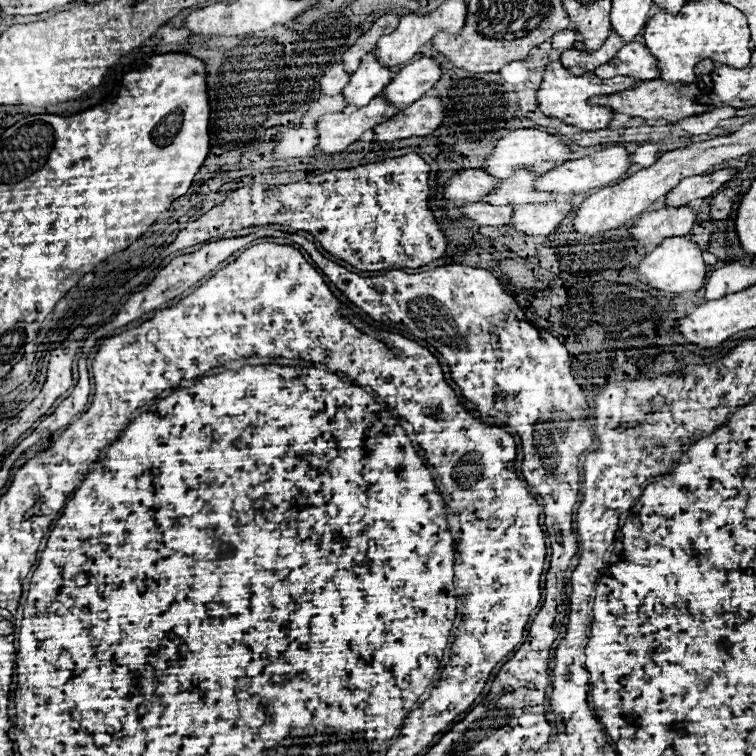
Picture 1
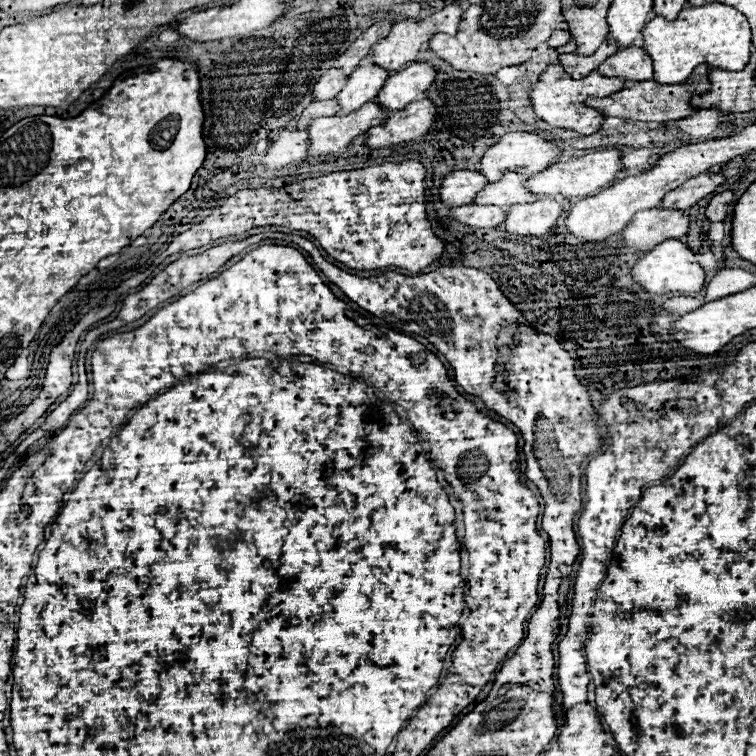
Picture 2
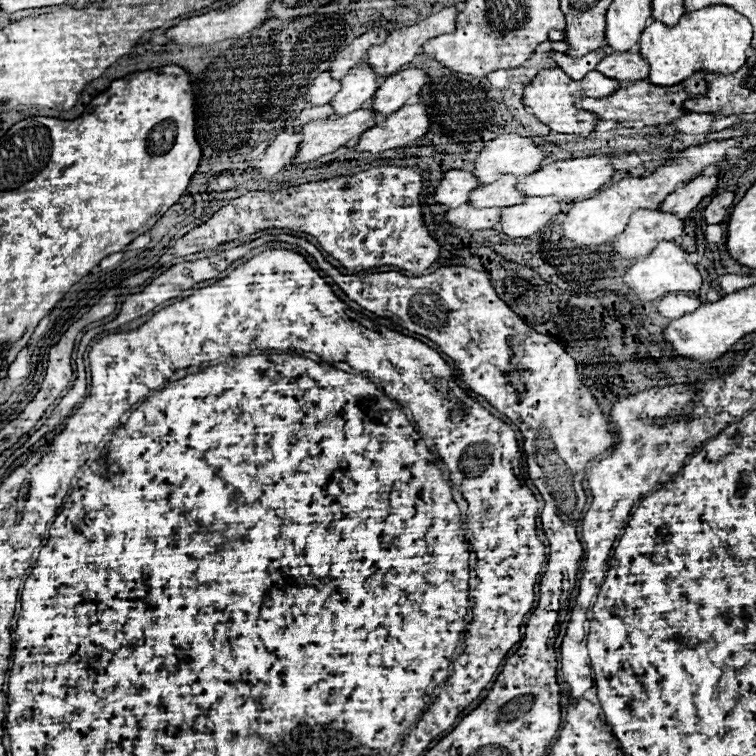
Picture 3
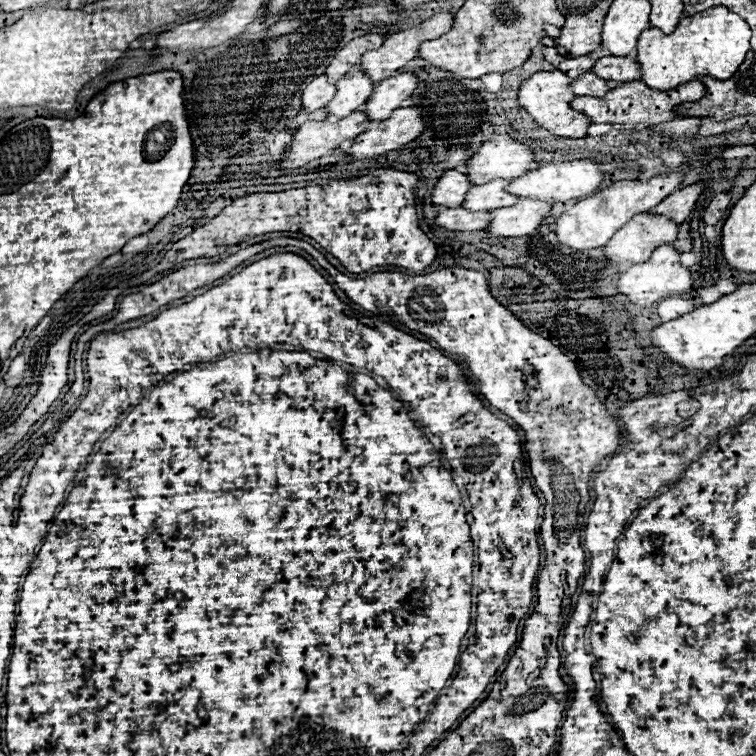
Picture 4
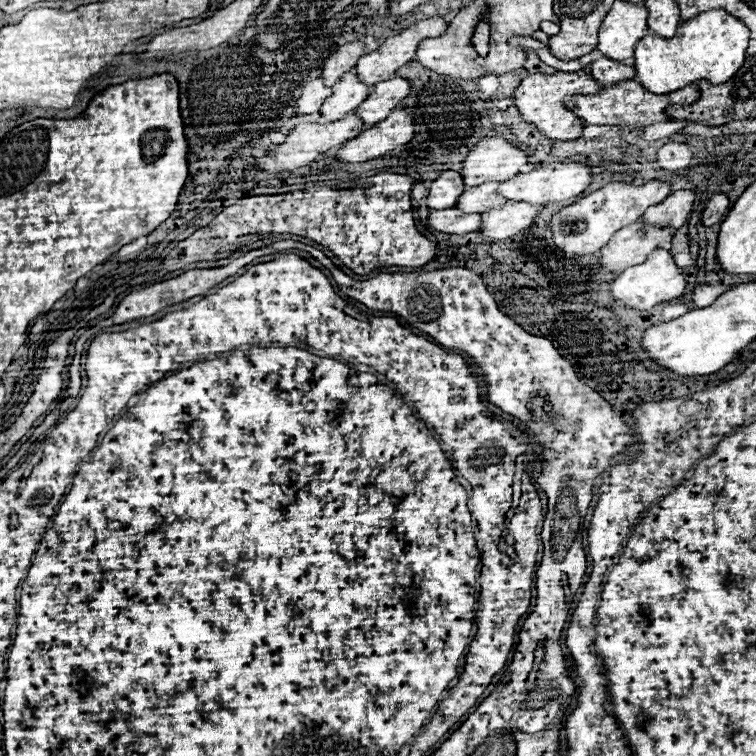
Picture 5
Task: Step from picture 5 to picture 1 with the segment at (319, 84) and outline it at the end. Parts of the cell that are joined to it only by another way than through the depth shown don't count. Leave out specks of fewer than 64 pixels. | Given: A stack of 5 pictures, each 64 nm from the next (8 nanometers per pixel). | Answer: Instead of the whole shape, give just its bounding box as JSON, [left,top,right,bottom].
[320,64,350,96]

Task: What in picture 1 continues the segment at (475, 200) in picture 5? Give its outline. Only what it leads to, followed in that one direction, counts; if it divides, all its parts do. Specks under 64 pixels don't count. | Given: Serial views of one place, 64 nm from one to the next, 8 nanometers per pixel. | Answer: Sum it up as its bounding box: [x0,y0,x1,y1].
[484,172,558,206]

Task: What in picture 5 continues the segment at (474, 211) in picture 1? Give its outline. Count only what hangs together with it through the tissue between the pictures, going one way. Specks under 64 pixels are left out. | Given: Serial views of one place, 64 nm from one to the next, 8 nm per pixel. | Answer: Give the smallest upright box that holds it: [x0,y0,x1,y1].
[428,208,482,234]

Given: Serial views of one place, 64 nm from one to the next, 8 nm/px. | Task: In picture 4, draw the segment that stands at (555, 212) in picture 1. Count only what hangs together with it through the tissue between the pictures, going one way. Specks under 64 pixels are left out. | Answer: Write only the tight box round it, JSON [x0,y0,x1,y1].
[488,198,554,238]

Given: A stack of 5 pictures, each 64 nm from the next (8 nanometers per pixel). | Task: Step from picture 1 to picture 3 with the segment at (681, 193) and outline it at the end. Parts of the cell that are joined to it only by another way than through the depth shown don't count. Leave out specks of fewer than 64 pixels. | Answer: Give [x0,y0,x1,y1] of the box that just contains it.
[660,176,718,218]

